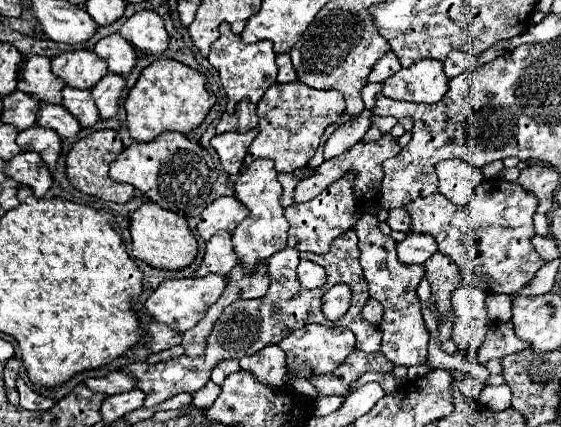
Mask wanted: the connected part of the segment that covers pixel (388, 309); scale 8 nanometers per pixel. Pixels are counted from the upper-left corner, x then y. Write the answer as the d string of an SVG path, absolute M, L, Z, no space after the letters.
M364 214L356 224L354 224L354 232L358 234L358 248L360 248L360 264L364 268L364 278L368 282L370 288L370 298L378 300L384 306L384 318L380 322L380 330L384 334L382 338L382 352L388 360L392 360L396 366L416 366L416 364L424 364L426 362L426 354L428 354L428 330L424 326L422 320L422 312L420 312L420 300L416 296L416 288L420 284L420 280L424 278L426 270L422 264L402 264L396 256L396 242L382 234L382 230L378 228L378 220L372 214Z

